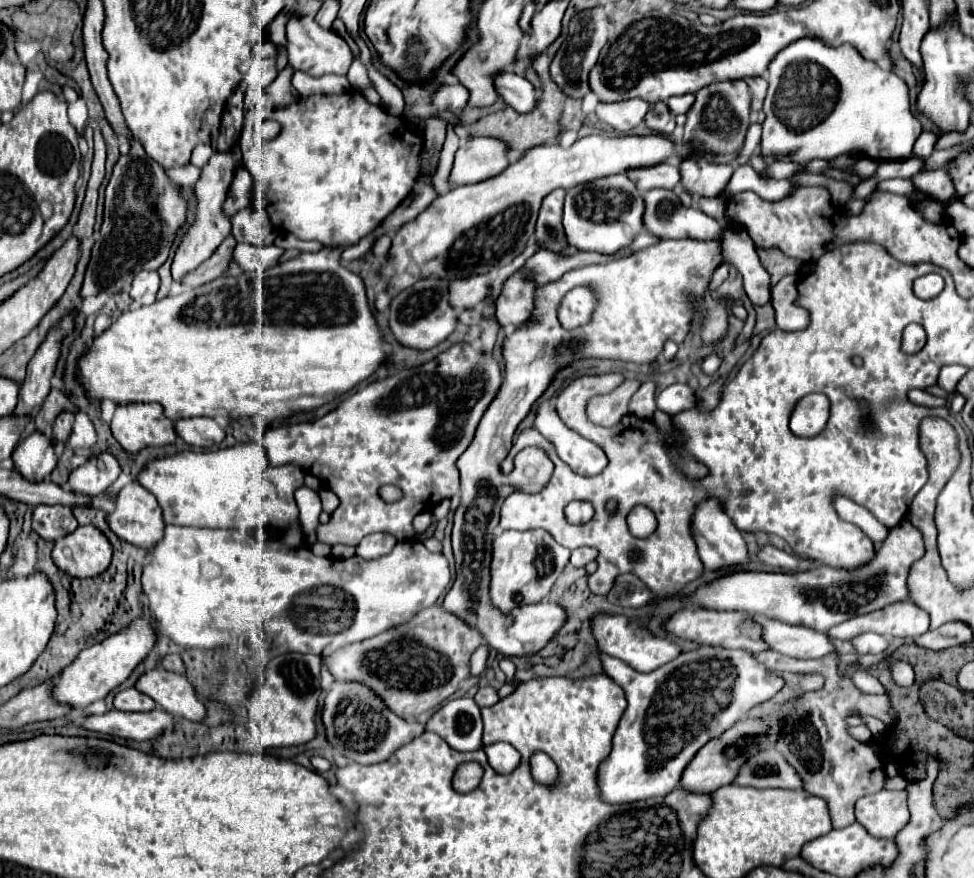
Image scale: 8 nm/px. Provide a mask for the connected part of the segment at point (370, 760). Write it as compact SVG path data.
M335 681L331 691L325 697L323 709L323 725L327 733L327 741L335 751L345 755L349 761L357 761L361 765L373 765L385 761L393 755L401 745L419 737L425 727L421 723L409 723L397 717L367 685L357 681Z

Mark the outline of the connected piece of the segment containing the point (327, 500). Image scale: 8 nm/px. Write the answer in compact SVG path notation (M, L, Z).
M320 489L318 493L322 502L323 511L331 514L340 504L338 497L329 489Z

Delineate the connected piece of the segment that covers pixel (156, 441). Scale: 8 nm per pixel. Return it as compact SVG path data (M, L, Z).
M159 403L119 405L111 421L111 433L127 453L171 445L177 439L173 421L163 415Z

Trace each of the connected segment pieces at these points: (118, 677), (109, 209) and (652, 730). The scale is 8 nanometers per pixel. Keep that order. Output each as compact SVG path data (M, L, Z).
M133 621L131 627L107 637L99 645L87 647L77 659L65 667L59 675L57 681L53 683L53 697L57 703L67 705L71 709L85 709L93 701L105 699L111 689L121 685L129 673L147 657L155 643L155 633L147 621Z
M133 139L131 151L117 161L107 185L101 241L93 245L81 297L91 297L101 291L111 295L129 291L131 279L139 271L159 269L167 261L175 233L185 221L185 211L187 205L181 191L167 179L163 167L145 153L141 143Z
M713 645L685 651L651 673L639 673L607 653L601 653L601 665L623 687L629 701L613 735L613 751L599 767L601 799L607 803L667 795L713 733L721 735L785 685L775 671L759 665L753 653Z

